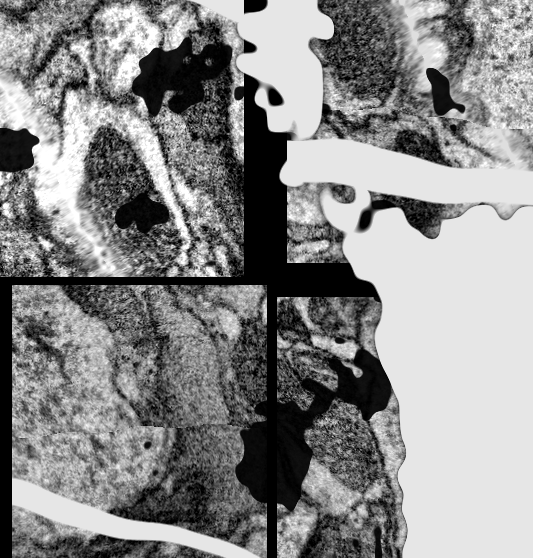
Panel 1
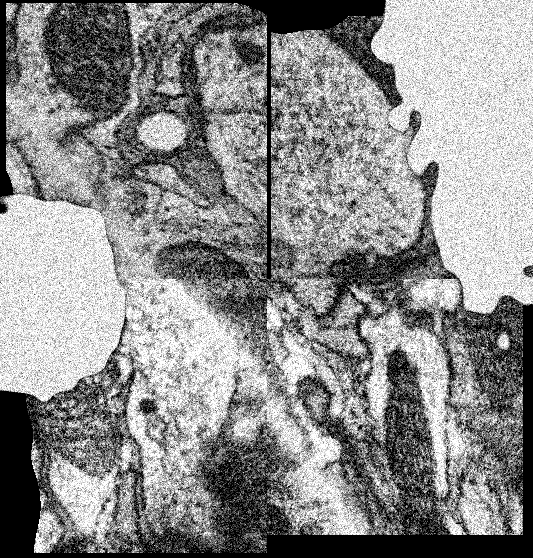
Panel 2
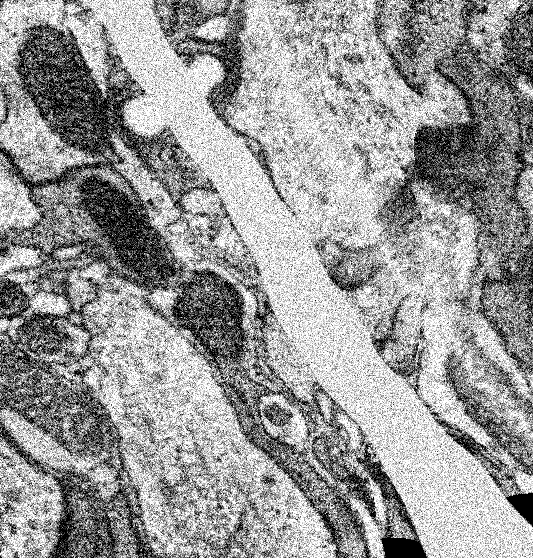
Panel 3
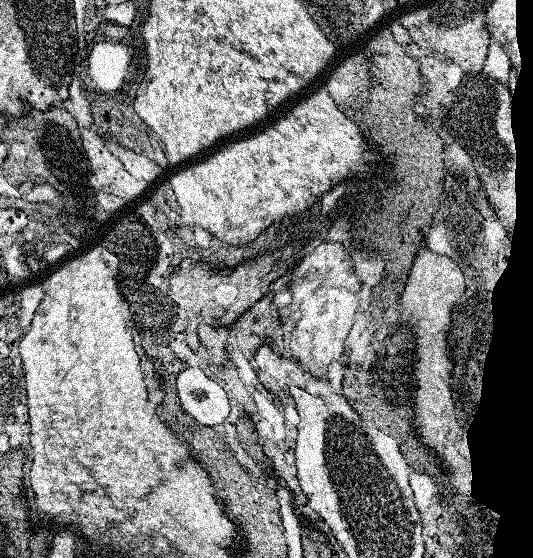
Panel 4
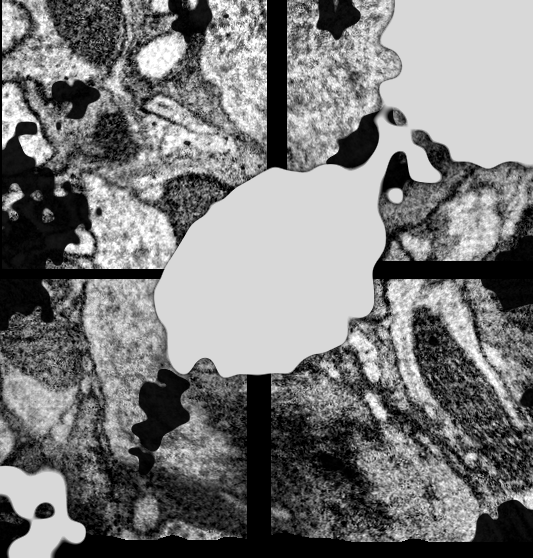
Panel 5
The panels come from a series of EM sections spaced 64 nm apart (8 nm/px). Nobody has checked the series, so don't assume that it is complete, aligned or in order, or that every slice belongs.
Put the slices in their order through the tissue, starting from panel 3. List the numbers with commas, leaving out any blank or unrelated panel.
3, 4, 1, 5, 2

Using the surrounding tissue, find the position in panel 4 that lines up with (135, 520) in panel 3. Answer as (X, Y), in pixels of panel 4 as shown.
(23, 485)

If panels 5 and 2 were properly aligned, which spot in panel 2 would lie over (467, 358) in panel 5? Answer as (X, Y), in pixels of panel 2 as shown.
(431, 445)

